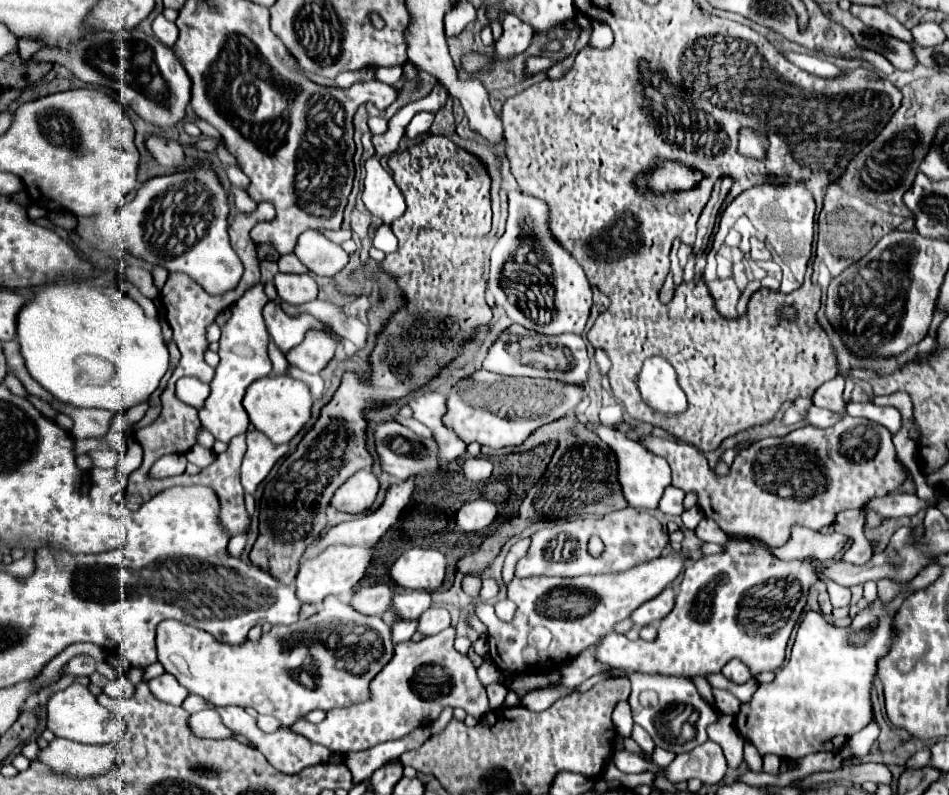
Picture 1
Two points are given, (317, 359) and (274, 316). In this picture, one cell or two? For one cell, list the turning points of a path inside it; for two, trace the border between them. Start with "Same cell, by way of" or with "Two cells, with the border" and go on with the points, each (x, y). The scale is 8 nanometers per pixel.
Two cells, with the border (286, 355), (293, 348), (300, 346), (303, 343), (303, 340), (306, 338), (306, 335), (310, 331), (329, 331)

